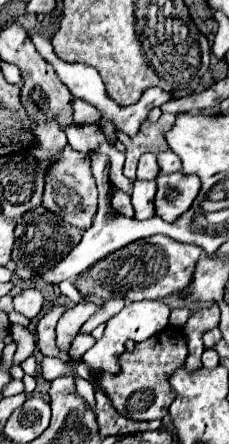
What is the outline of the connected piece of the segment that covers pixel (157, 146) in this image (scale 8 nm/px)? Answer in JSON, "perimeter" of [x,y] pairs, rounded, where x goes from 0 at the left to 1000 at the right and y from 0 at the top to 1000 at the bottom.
{"perimeter":[[[707,255],[681,277],[629,273],[585,309],[559,309],[533,295],[507,295],[515,318],[550,331],[550,367],[541,367],[541,394],[585,408],[594,403],[594,372],[620,345],[707,345],[734,340],[734,322],[716,313],[716,300],[751,286],[769,259]]]}

